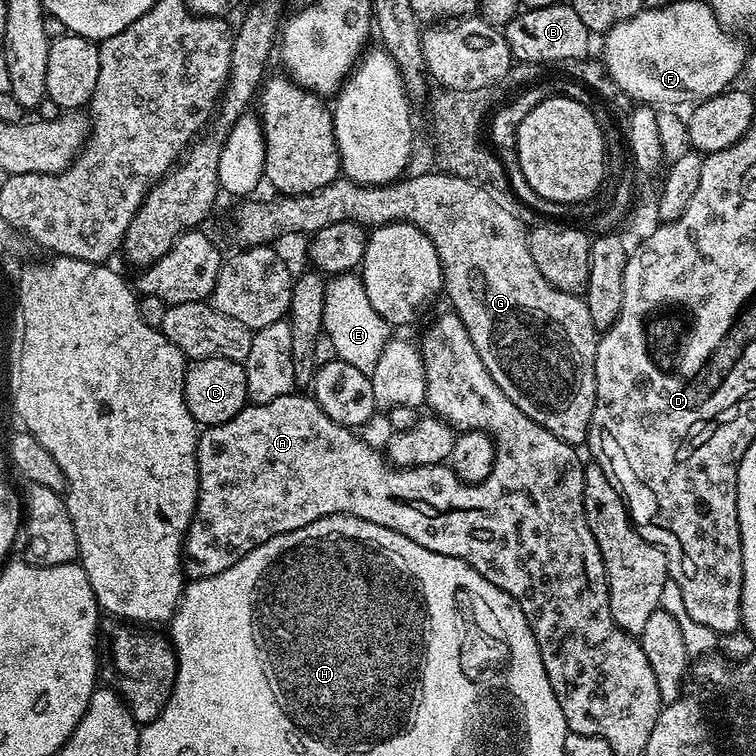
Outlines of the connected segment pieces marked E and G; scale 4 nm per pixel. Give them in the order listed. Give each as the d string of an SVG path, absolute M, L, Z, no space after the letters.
M336 274L327 281L326 310L324 311L323 335L332 343L332 348L339 359L350 366L371 374L382 358L382 350L390 339L390 325L374 310L366 296L361 277L356 274Z
M441 170L433 171L424 172L421 176L410 177L411 175L409 175L407 178L401 178L395 183L382 185L364 185L347 178L337 178L334 182L322 186L322 190L311 192L310 194L302 194L301 196L285 196L280 194L275 197L277 200L248 198L241 203L244 205L236 212L236 236L241 240L241 245L244 246L268 246L276 242L272 240L286 235L287 232L305 232L305 234L311 234L322 230L326 226L334 226L334 222L346 222L347 220L352 220L355 224L365 225L372 230L380 228L384 224L398 223L400 221L413 224L418 230L424 231L433 242L434 249L436 249L438 258L441 260L441 266L443 268L443 291L446 293L446 296L448 294L448 300L452 303L449 304L451 311L455 312L457 316L460 316L466 326L466 330L470 330L470 342L474 342L474 350L478 350L478 358L482 358L482 363L486 365L486 370L490 370L490 378L494 378L494 382L498 382L502 394L506 394L506 398L510 398L510 402L514 402L514 406L518 406L518 410L522 410L522 414L526 414L526 418L538 422L538 426L550 430L550 434L562 438L567 444L580 446L580 443L587 436L590 436L594 402L596 401L596 375L594 374L594 366L596 365L598 328L596 332L596 320L592 317L591 310L588 309L587 302L589 303L589 301L569 292L558 290L553 284L546 282L546 278L542 278L542 274L538 270L538 266L534 266L534 258L530 254L528 228L526 224L523 224L510 209L503 208L495 200L497 197L487 187L483 184L476 183L475 180L464 180L462 177L451 176Z

